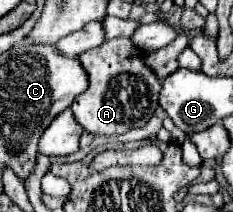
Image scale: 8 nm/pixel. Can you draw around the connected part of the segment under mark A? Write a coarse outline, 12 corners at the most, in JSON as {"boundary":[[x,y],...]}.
{"boundary":[[132,39],[82,53],[90,87],[70,109],[86,133],[146,125],[162,81]]}

